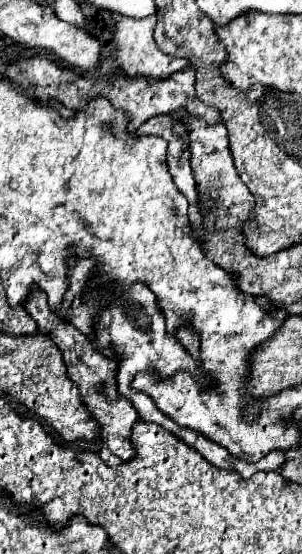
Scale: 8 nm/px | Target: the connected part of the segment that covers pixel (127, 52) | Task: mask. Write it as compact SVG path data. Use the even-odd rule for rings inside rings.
M122 16L116 24L114 24L114 40L116 40L116 64L120 70L124 70L128 76L148 76L148 78L168 78L170 74L182 70L188 66L186 58L174 58L164 54L154 38L154 24L156 24L156 16L146 16L142 20L136 18L128 18Z

